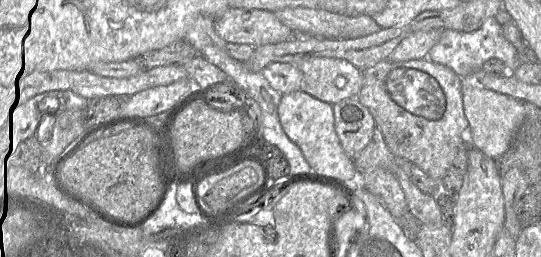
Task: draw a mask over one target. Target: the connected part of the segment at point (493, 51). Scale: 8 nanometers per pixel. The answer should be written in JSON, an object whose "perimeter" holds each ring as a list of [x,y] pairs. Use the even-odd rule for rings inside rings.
{"perimeter":[[[490,17],[473,32],[444,29],[438,42],[430,49],[427,59],[451,68],[461,79],[482,70],[489,59],[499,59],[505,66],[510,64],[510,57],[517,55],[515,47],[504,37],[502,27],[496,17]]]}

